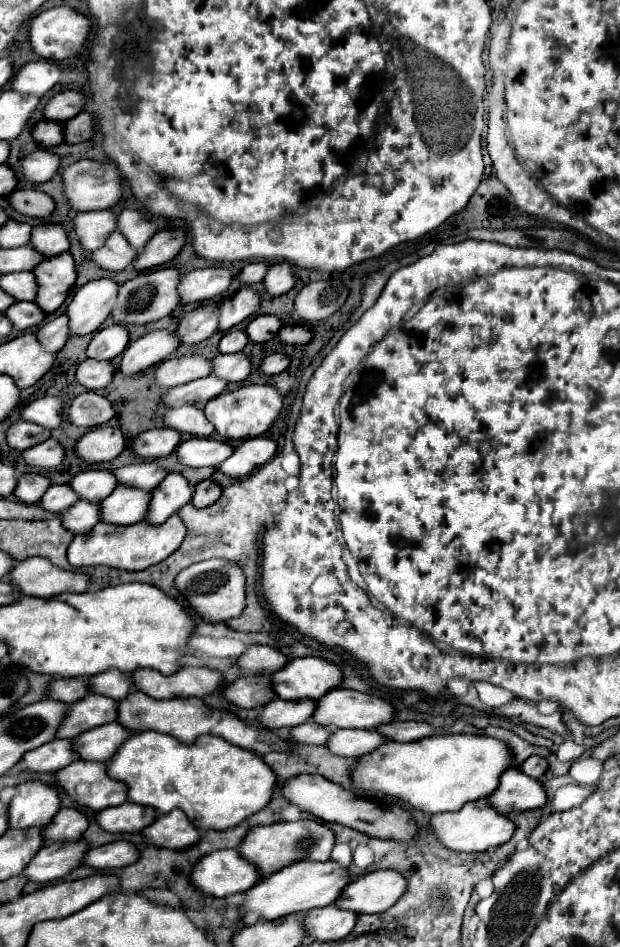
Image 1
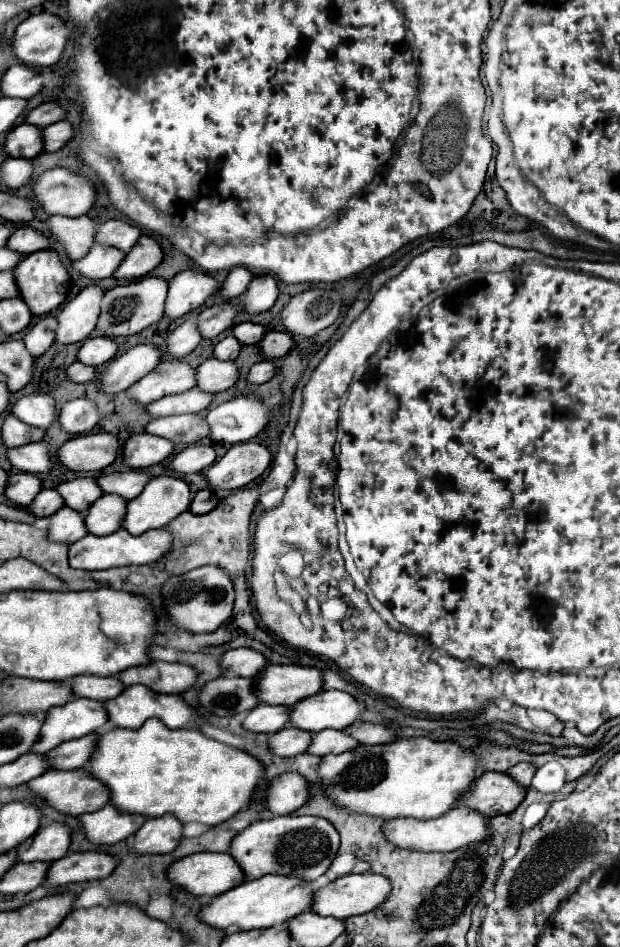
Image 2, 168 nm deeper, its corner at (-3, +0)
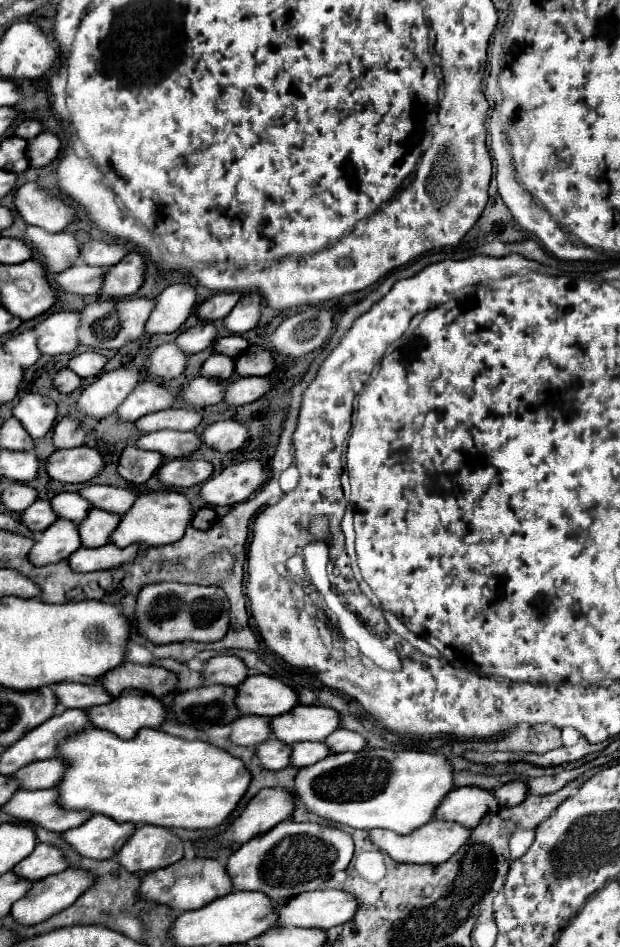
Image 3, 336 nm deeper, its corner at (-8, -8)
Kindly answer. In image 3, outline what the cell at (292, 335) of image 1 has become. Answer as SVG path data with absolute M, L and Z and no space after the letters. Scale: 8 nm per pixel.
M250 346L238 360L236 372L240 376L268 376L274 370L276 356L264 346Z

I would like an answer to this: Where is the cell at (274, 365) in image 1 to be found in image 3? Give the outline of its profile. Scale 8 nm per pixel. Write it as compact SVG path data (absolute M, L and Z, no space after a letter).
M248 376L248 378L240 378L236 382L230 382L228 384L228 390L226 390L226 402L230 406L242 406L242 404L250 404L258 398L262 398L268 390L272 388L272 380L266 376Z

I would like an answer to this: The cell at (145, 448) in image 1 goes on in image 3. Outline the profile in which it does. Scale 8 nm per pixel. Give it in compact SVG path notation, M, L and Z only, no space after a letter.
M128 446L118 462L118 474L132 484L144 484L162 464L164 456L160 452L142 450L136 446Z

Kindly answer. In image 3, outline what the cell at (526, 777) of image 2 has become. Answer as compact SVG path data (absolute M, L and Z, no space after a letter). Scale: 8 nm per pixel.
M512 780L512 782L506 782L504 786L496 788L494 794L496 794L496 798L500 800L502 806L510 808L510 806L520 804L528 796L528 786L520 780Z

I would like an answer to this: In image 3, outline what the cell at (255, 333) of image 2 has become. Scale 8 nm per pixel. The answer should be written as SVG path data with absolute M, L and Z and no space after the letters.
M236 334L216 340L216 352L222 352L232 358L240 356L240 352L244 352L244 348L248 348L248 346L250 346L250 342L244 336L236 336Z

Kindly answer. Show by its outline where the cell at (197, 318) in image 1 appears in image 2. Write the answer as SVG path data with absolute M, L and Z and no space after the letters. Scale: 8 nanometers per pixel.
M183 322L179 328L175 328L169 336L167 336L167 352L173 358L183 358L187 356L197 344L201 342L199 330L195 328L193 322Z

